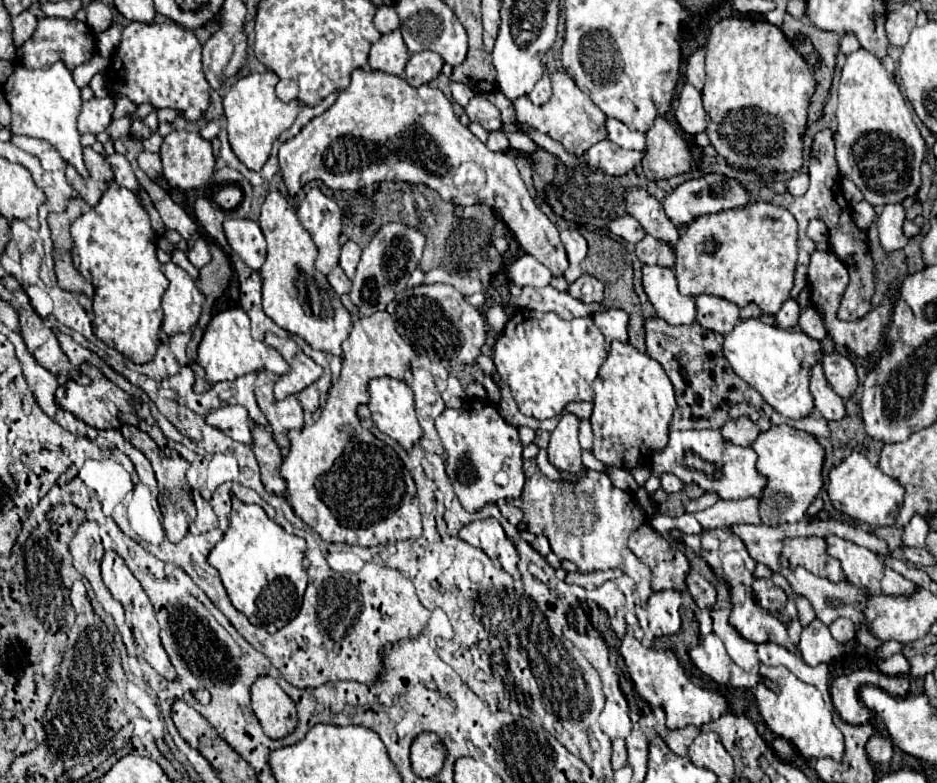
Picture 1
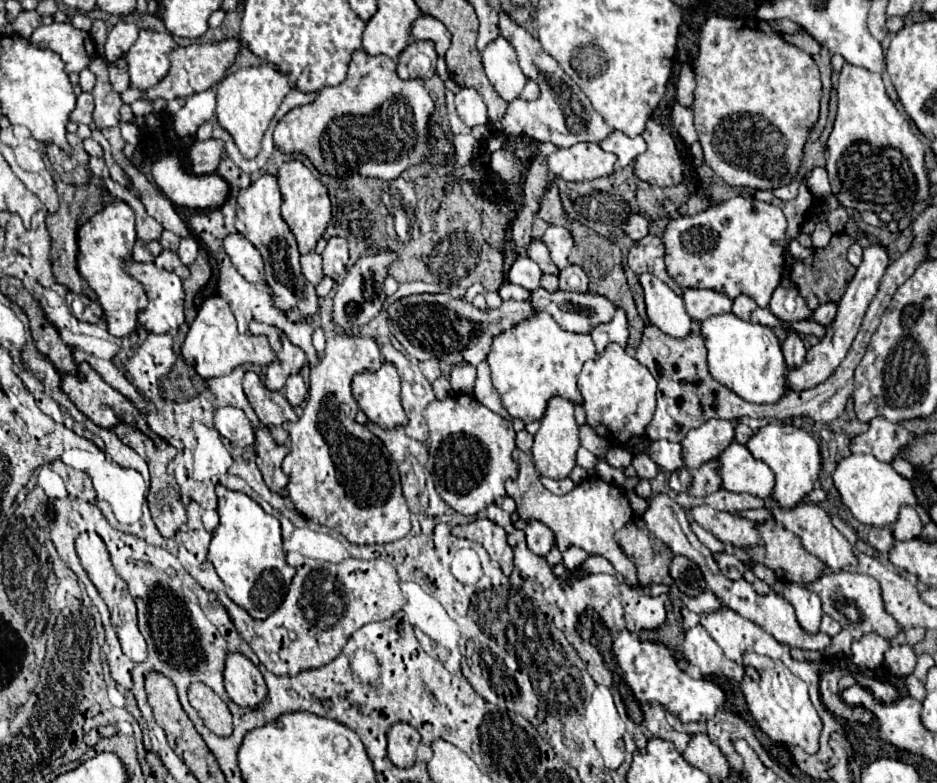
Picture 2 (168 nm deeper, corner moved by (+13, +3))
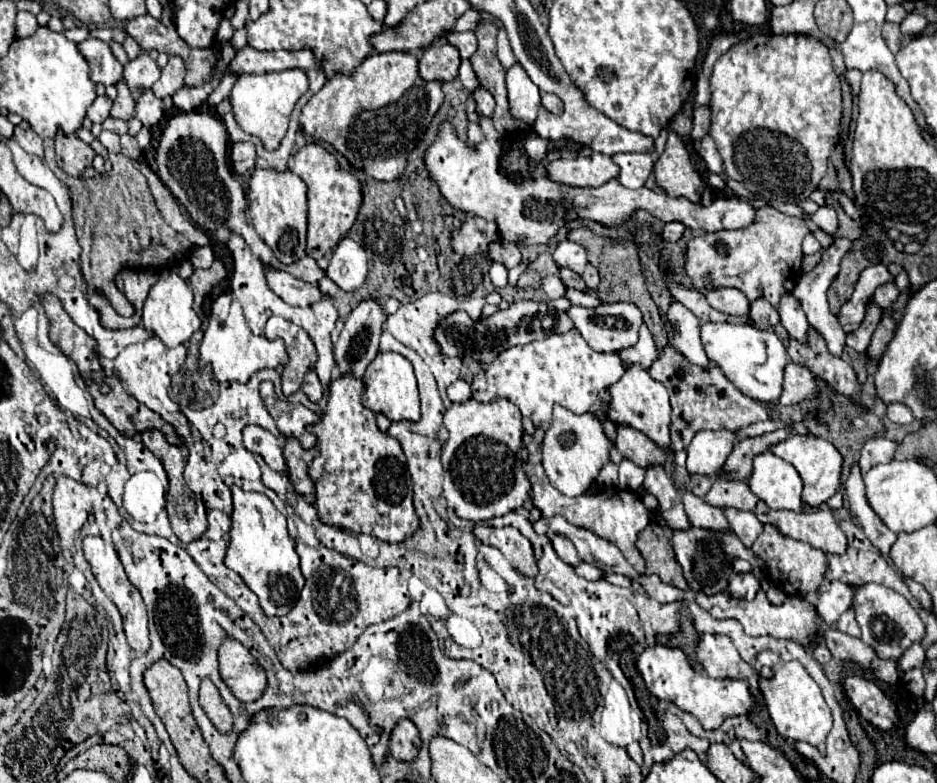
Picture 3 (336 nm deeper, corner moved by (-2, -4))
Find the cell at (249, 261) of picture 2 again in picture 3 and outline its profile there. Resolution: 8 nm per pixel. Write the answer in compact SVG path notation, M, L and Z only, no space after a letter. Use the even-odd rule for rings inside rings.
M267 269L267 281L269 287L287 303L297 305L297 307L309 307L321 299L325 299L327 295L319 289L319 285L307 283L303 279L297 279L293 275L287 275L285 271L275 271L275 269Z

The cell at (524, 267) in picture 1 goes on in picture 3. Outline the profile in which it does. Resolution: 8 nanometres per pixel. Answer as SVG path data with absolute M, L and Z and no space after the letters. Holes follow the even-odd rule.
M547 277L547 279L543 279L541 289L543 289L551 299L559 299L559 297L565 295L565 285L563 285L563 281L561 281L559 277Z

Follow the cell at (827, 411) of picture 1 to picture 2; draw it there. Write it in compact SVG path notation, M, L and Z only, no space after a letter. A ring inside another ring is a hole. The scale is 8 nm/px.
M788 330L788 338L782 342L782 348L784 348L784 358L786 358L788 368L800 368L804 364L806 348L796 332Z

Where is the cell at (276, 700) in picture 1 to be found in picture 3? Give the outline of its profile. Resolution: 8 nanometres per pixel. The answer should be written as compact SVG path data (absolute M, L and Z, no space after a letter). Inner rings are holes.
M225 637L225 641L219 645L219 675L225 681L225 685L233 691L233 695L239 701L255 701L261 693L263 687L267 687L267 677L263 675L263 667L259 667L259 663L255 663L255 657L247 651L247 647L243 647L239 641Z

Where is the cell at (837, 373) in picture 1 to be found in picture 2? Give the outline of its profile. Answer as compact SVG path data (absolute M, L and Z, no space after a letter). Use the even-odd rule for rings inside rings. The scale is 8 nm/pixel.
M874 242L868 248L864 248L862 264L858 266L852 282L846 288L846 294L840 300L838 314L836 314L834 322L826 328L824 338L808 350L806 362L800 368L796 368L796 370L788 370L788 386L790 386L790 390L808 390L808 388L814 388L816 384L820 384L826 378L830 378L832 372L838 368L838 364L846 358L846 354L848 354L848 350L850 350L850 346L852 346L852 342L856 338L856 332L860 328L860 322L864 318L864 312L866 312L870 300L874 298L874 294L878 290L878 284L882 280L882 274L884 274L884 270L886 270L888 264L890 264L890 258L888 258L886 246L882 246L880 242Z

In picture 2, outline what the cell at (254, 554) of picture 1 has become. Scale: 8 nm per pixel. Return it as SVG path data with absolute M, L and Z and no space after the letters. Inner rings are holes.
M218 484L216 496L220 524L212 532L208 560L224 582L228 598L244 608L254 620L264 620L284 602L288 586L296 574L284 556L280 522L242 492L232 492Z

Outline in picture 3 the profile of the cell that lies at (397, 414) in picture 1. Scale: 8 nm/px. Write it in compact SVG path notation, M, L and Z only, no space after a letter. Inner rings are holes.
M383 351L377 353L377 357L369 363L365 375L365 393L363 393L363 405L369 407L375 413L387 415L391 421L419 421L419 391L417 391L417 379L413 373L413 365L399 353Z

